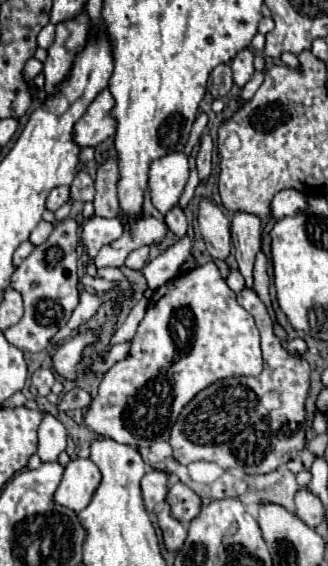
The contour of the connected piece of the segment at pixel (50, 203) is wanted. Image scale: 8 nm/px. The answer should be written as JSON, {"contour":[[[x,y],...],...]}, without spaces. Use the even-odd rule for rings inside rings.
{"contour":[[[67,185],[55,187],[55,189],[49,193],[49,197],[47,197],[47,209],[49,209],[49,211],[57,211],[67,199],[69,199],[69,187],[67,187]]]}

